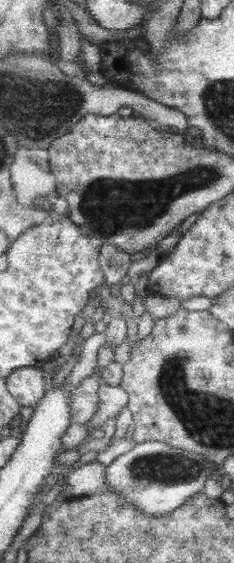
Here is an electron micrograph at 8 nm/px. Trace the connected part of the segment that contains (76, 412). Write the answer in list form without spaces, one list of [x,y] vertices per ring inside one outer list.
[[[98,367],[90,376],[82,379],[82,382],[73,389],[70,395],[70,415],[72,421],[85,424],[94,417],[98,409],[98,390],[100,385]]]

